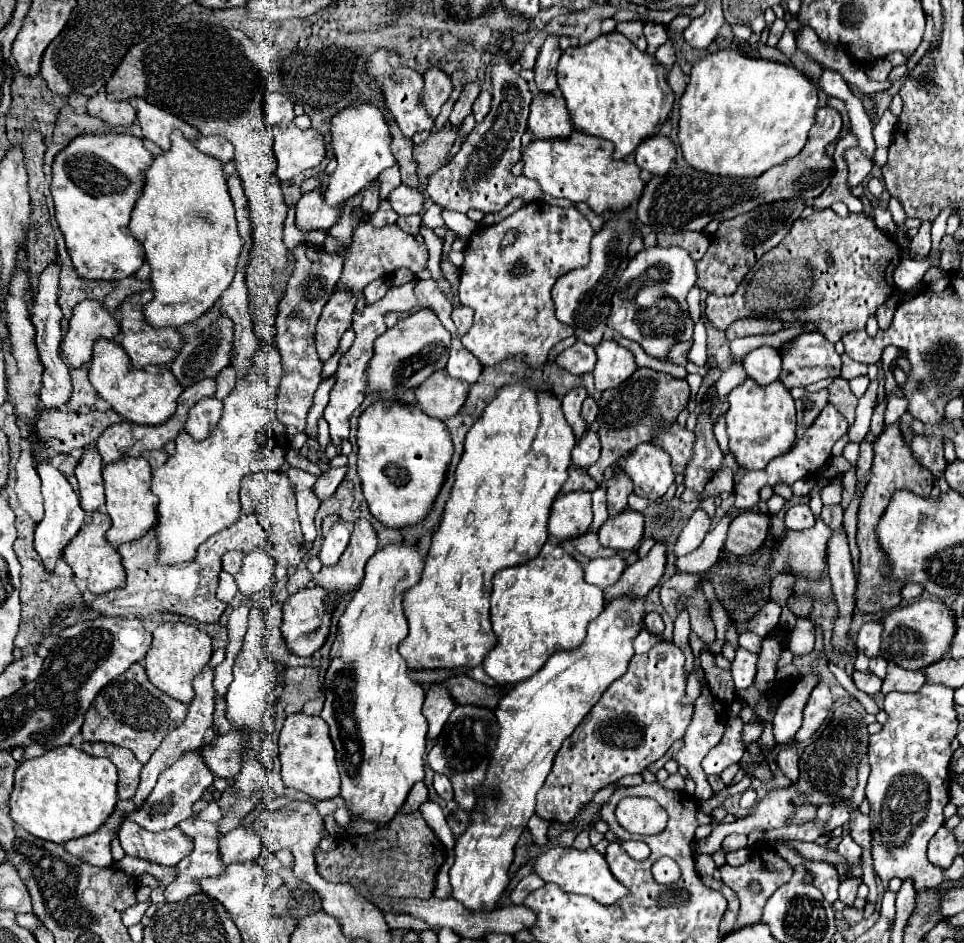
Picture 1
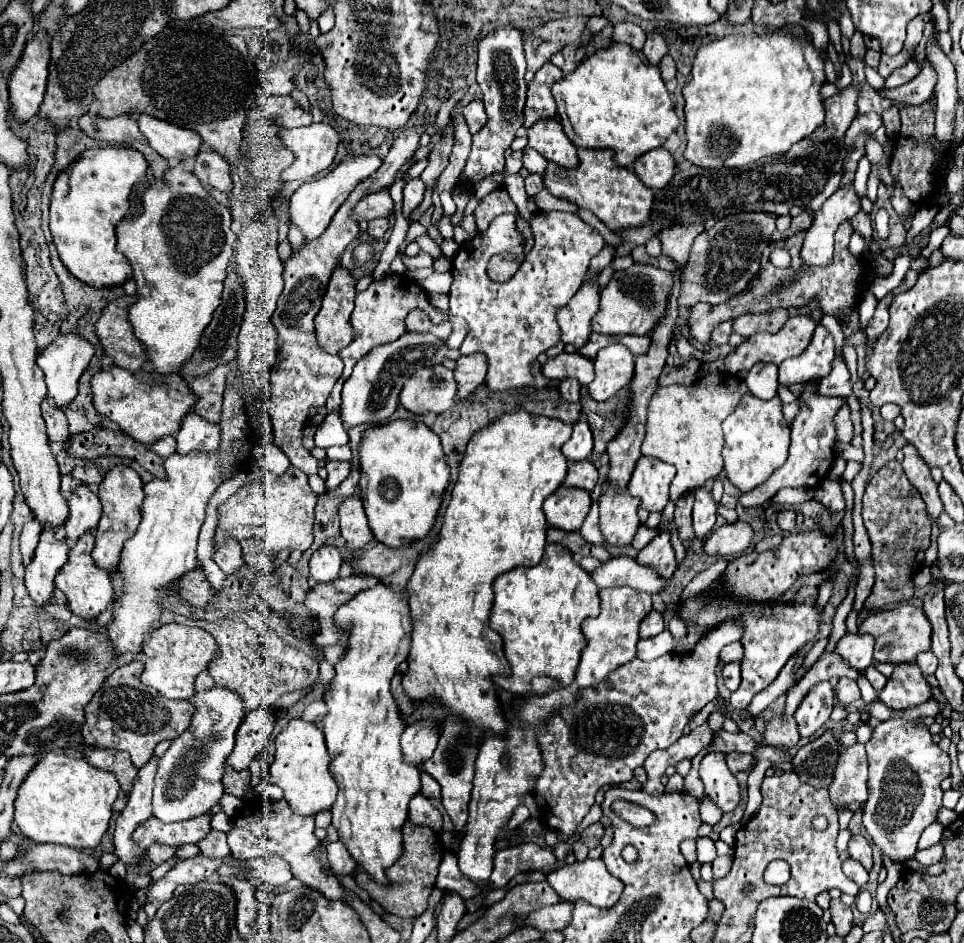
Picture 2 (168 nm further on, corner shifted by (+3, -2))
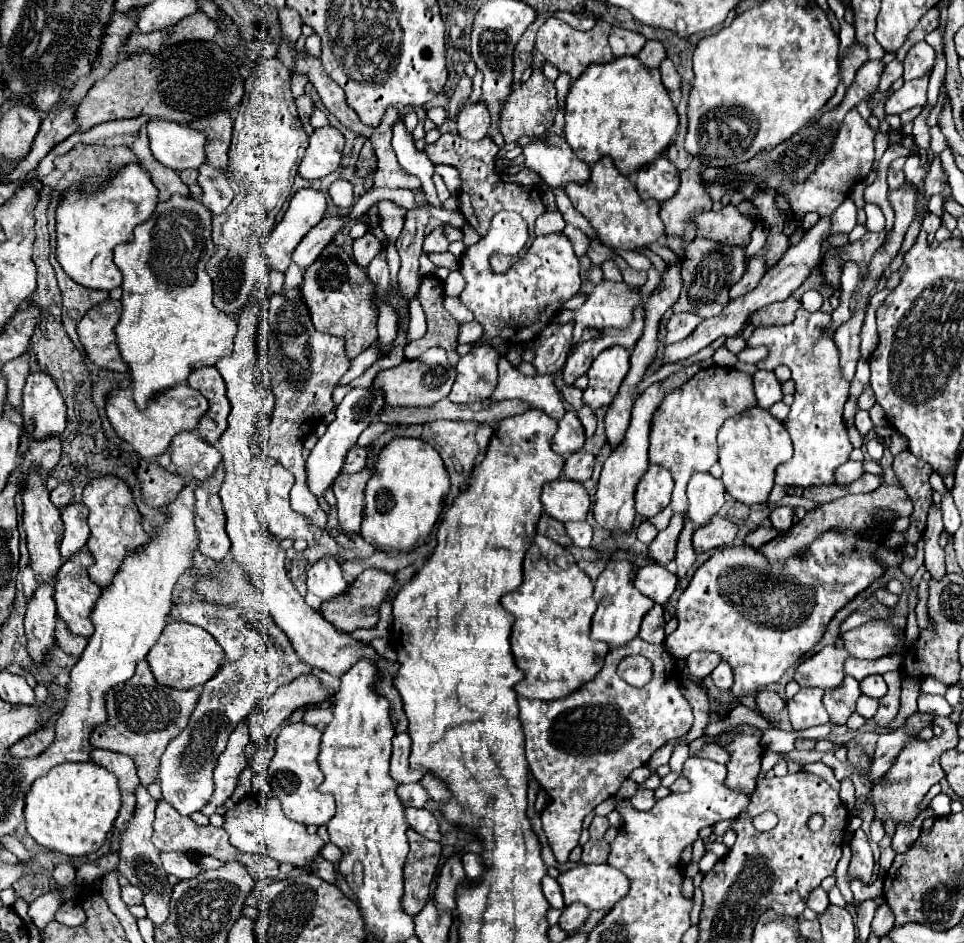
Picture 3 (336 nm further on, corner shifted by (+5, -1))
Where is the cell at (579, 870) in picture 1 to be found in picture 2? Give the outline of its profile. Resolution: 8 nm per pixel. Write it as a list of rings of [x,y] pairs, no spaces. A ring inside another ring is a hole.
[[[585,859],[557,867],[547,875],[547,883],[563,899],[583,899],[595,907],[613,907],[623,893],[623,881],[613,877],[601,859]]]

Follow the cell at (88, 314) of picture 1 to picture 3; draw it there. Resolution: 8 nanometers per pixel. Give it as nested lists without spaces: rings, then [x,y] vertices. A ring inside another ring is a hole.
[[[31,374],[23,388],[21,414],[25,420],[23,440],[59,436],[65,430],[65,402],[55,382],[47,374]]]

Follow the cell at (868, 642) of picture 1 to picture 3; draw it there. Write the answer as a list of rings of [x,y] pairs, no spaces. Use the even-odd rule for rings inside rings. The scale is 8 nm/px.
[[[825,646],[823,650],[809,656],[795,668],[793,680],[799,686],[819,686],[819,688],[835,688],[843,682],[843,660],[847,658],[845,648]]]

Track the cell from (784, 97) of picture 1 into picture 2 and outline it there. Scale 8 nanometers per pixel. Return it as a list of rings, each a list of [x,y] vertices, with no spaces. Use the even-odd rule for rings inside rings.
[[[779,29],[769,37],[747,37],[747,35],[727,35],[723,39],[711,41],[709,45],[699,47],[695,61],[693,61],[693,71],[691,71],[691,79],[689,83],[683,87],[683,97],[685,97],[685,137],[687,137],[687,147],[685,147],[685,159],[691,161],[697,167],[743,167],[743,165],[751,165],[755,161],[761,161],[763,157],[771,157],[771,155],[783,155],[785,151],[791,149],[791,145],[795,145],[797,141],[805,139],[807,135],[813,135],[813,131],[817,127],[821,127],[825,111],[823,111],[823,101],[819,95],[821,85],[825,83],[825,71],[823,71],[823,59],[821,55],[815,51],[815,47],[811,43],[807,43],[807,47],[803,47],[801,43],[797,43],[787,31]],[[725,135],[729,141],[725,145],[719,143],[719,137]]]

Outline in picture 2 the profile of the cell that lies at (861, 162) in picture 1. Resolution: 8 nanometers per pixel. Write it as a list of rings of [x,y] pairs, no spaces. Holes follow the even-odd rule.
[[[849,183],[849,187],[837,189],[815,213],[813,225],[807,229],[805,243],[801,249],[803,261],[807,265],[829,265],[833,261],[835,229],[839,227],[839,223],[849,221],[859,209],[861,203],[853,189],[853,183]]]

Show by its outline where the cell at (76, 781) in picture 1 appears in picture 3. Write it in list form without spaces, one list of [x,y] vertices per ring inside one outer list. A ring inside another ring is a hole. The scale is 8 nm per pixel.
[[[91,760],[63,762],[33,782],[25,798],[25,826],[37,844],[81,858],[97,852],[105,844],[119,808],[121,796],[115,774]]]

